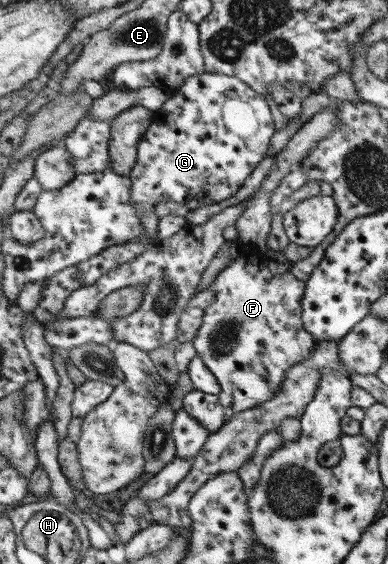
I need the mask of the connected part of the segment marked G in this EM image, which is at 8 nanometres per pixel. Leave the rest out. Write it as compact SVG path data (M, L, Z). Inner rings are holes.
M207 71L189 76L163 107L154 112L153 123L138 149L137 164L129 176L133 182L131 198L137 204L141 218L145 215L145 232L157 233L160 223L160 217L155 215L157 204L173 201L185 204L190 211L194 211L233 198L271 152L271 140L277 129L276 114L269 99L242 79Z

